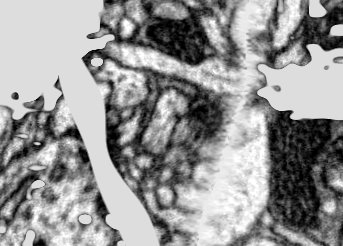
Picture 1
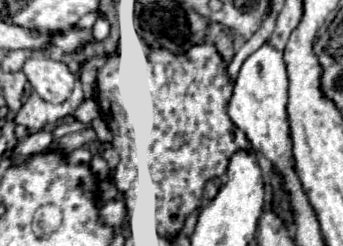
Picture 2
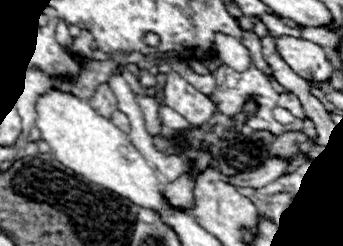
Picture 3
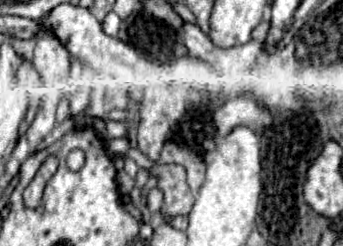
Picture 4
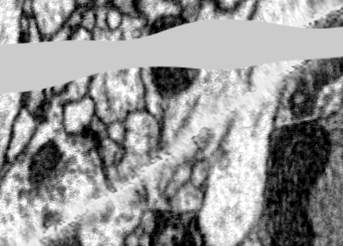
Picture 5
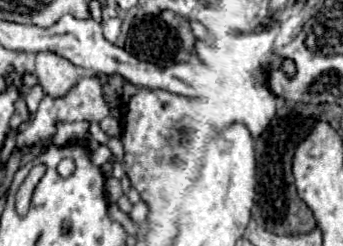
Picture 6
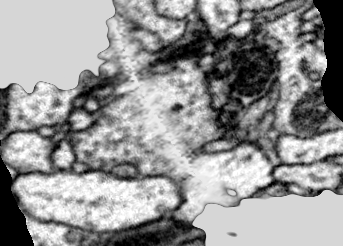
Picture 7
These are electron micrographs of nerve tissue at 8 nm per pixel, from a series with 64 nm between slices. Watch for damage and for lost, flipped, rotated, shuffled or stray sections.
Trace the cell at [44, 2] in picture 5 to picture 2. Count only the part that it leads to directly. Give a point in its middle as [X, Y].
[52, 79]

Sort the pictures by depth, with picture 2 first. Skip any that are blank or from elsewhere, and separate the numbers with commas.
2, 7, 6, 4, 1, 3, 5

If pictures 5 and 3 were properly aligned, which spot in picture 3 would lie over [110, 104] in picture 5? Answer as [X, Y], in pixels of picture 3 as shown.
[234, 91]

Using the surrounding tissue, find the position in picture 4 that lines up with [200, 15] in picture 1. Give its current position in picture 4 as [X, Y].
[177, 16]

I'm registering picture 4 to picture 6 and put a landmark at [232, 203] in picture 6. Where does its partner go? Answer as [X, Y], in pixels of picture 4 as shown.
[235, 210]

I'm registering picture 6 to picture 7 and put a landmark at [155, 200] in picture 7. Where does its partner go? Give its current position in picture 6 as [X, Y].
[234, 159]

